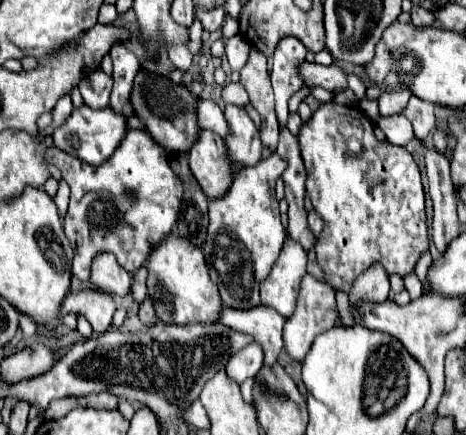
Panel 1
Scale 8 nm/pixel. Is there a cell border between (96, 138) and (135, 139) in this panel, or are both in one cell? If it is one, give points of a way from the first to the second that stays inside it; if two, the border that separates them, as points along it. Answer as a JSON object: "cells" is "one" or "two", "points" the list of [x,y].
{"cells":"two","points":[[55,147],[71,157],[79,158],[88,164],[100,165],[116,151],[128,129]]}

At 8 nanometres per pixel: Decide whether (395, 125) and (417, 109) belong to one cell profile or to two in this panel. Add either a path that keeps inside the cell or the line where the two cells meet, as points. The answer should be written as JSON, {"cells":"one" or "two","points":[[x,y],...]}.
{"cells":"two","points":[[399,115],[402,115],[404,118],[407,118],[410,121],[410,124],[412,124],[412,128],[414,128],[415,138]]}

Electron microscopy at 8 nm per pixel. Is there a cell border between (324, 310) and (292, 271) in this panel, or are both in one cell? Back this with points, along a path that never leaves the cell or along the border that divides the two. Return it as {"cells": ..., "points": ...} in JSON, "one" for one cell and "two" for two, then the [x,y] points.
{"cells":"two","points":[[285,319],[288,319],[290,316],[292,316],[294,310],[296,309],[301,290],[301,281],[307,273]]}

